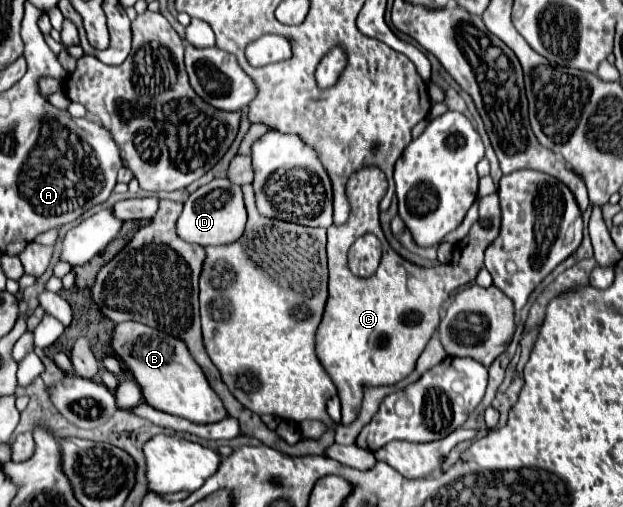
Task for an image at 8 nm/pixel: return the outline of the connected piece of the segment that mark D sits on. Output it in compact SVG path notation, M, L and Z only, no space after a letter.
M214 179L208 185L202 185L196 189L184 203L184 211L178 219L178 235L196 245L230 245L242 237L246 229L246 205L244 205L244 193L242 187L232 183L230 179Z

